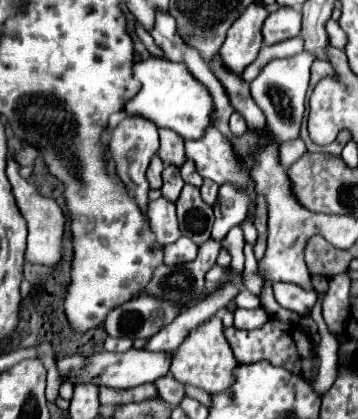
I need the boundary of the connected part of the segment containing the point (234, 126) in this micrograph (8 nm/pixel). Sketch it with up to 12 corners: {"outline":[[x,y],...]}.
{"outline":[[238,112],[230,116],[230,132],[242,136],[246,128]]}

